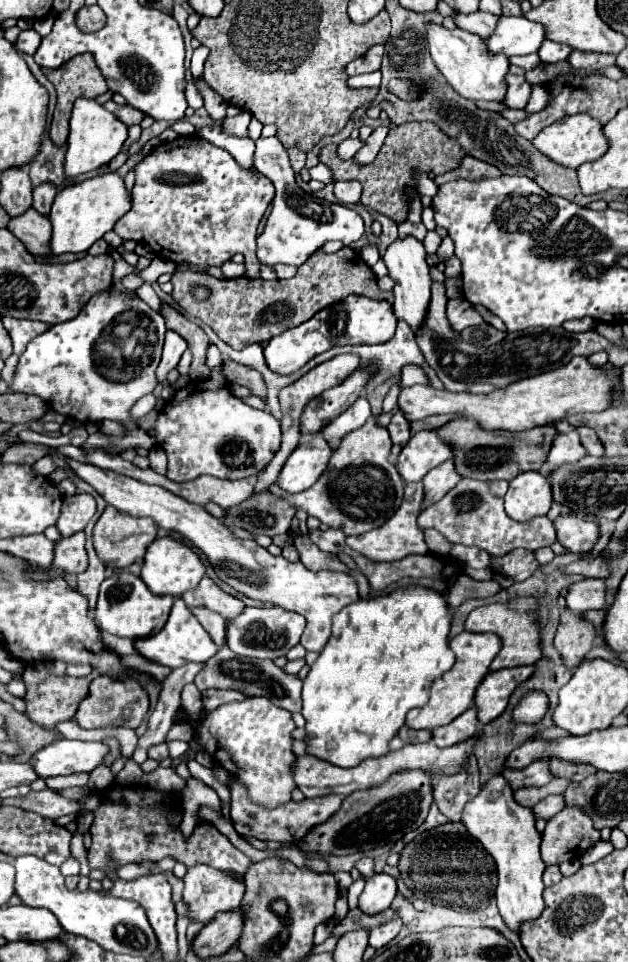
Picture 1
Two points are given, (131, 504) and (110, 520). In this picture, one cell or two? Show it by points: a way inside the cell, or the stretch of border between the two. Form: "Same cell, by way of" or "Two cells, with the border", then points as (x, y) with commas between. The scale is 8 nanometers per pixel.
Two cells, with the border (107, 505), (113, 506), (122, 514), (128, 514), (128, 516), (133, 516), (134, 518), (151, 518), (160, 529), (160, 532)

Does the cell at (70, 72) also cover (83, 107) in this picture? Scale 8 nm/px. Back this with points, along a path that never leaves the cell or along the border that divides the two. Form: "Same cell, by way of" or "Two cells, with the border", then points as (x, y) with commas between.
Two cells, with the border (65, 145), (69, 136), (69, 121), (71, 118), (74, 102), (81, 97), (95, 99)

